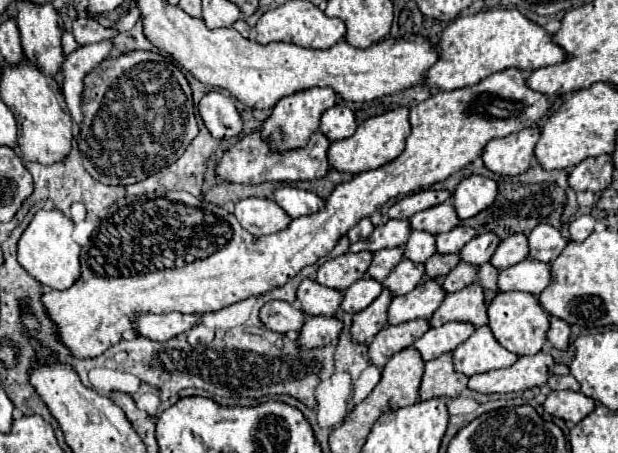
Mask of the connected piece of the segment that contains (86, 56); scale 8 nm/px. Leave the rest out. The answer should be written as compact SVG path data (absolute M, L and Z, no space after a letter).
M102 40L96 44L80 46L72 54L68 54L62 62L62 74L64 74L64 96L66 104L70 110L70 116L74 120L74 136L78 138L80 134L80 122L82 122L82 112L80 112L80 94L82 94L82 78L98 66L102 60L110 56L114 48L112 40Z

